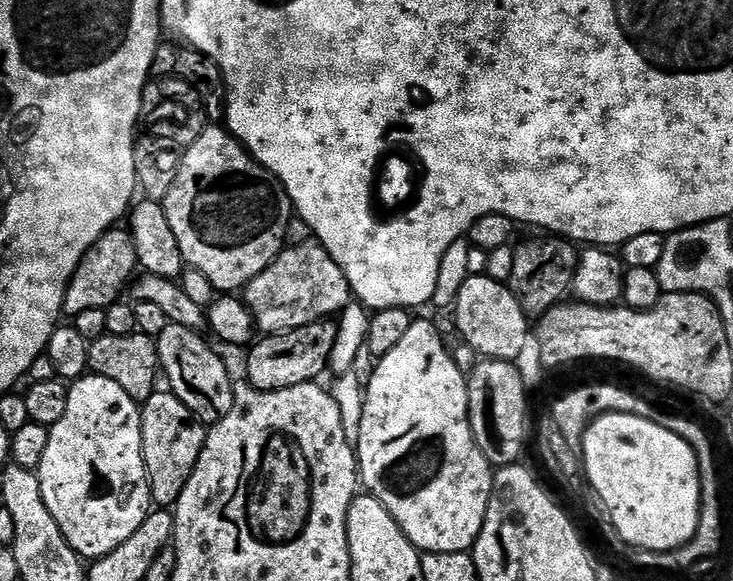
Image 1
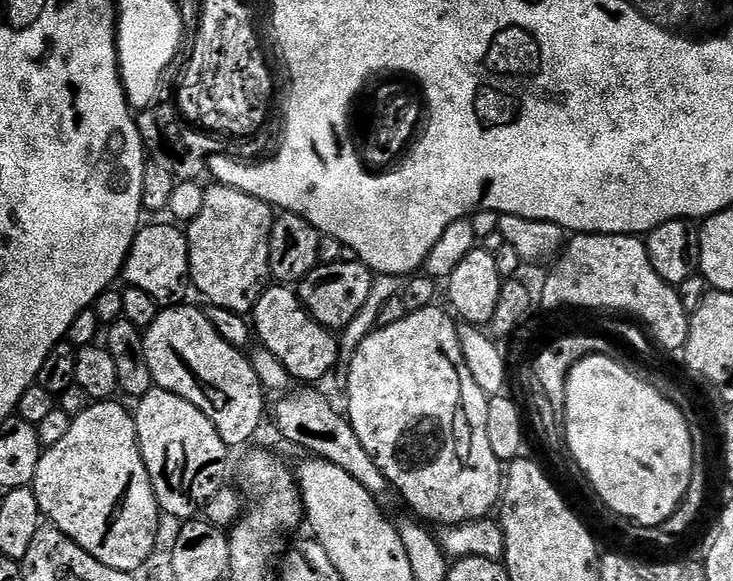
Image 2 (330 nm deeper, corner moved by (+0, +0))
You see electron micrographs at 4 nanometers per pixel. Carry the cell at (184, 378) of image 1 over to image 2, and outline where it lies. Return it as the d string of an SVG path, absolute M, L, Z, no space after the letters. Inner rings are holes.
M165 307L152 325L143 329L146 366L150 366L155 387L178 394L178 398L202 410L218 430L222 442L236 450L259 430L264 416L266 420L266 389L258 382L258 374L254 374L247 355L230 346L214 330L207 311L184 307Z

